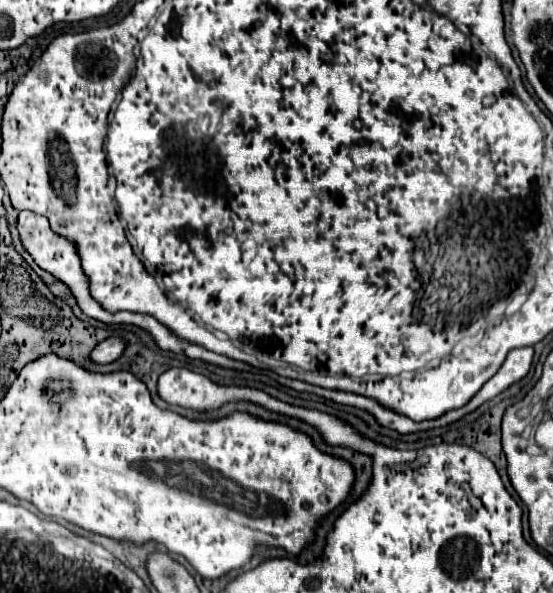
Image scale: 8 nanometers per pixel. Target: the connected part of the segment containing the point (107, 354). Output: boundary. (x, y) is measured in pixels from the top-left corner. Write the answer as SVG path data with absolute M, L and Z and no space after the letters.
M108 337L106 341L102 341L92 351L92 359L96 363L112 363L124 353L124 349L126 349L126 339L124 337Z

